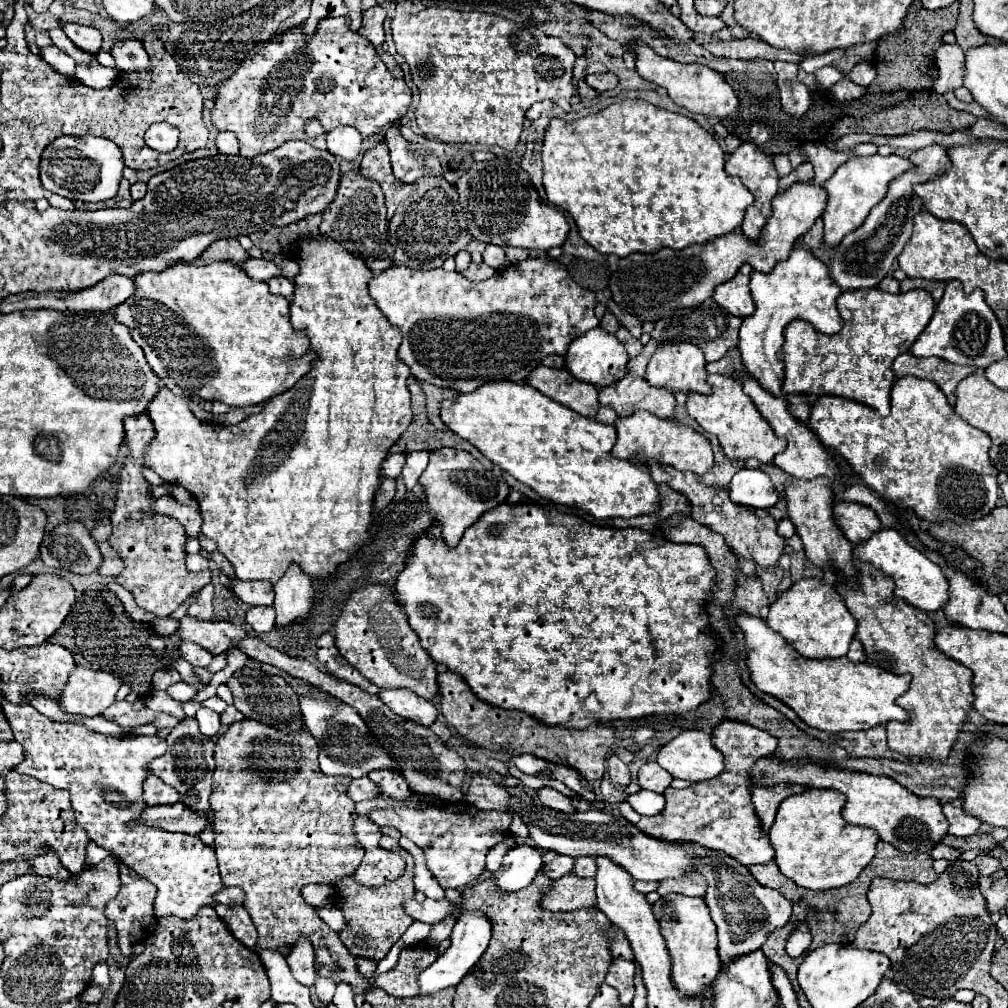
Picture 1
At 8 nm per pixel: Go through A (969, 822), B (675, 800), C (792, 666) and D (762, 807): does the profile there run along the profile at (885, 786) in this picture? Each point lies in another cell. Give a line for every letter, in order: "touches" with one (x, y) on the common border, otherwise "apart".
A: touches (946, 818)
B: touches (754, 765)
C: apart
D: touches (781, 782)

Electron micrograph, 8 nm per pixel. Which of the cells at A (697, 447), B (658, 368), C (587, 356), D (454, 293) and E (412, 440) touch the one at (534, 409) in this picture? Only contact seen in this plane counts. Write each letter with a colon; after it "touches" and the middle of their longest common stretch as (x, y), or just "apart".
A: touches (621, 458)
B: apart
C: apart
D: touches (486, 383)
E: touches (474, 446)

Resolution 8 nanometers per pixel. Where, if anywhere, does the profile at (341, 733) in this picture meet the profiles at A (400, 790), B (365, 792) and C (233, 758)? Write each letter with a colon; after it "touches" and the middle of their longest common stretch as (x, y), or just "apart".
A: touches (384, 768)
B: touches (358, 777)
C: touches (318, 759)

